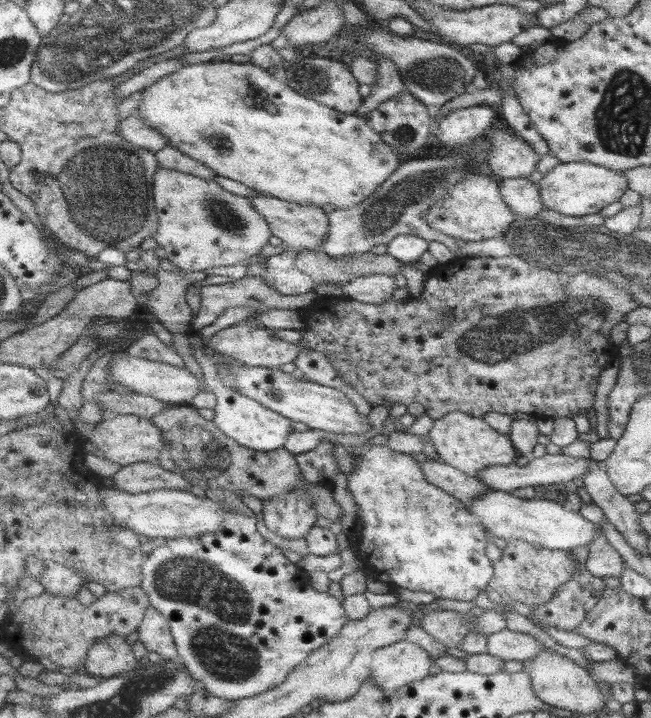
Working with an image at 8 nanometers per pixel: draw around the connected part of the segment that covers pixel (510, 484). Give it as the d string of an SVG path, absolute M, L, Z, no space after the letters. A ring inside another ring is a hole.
M560 453L533 458L527 466L492 466L480 474L480 479L496 491L513 492L536 484L565 484L574 478L584 478L592 458L572 458Z

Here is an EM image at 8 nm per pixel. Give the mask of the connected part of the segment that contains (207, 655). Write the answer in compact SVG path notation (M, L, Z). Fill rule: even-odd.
M231 511L229 512L228 521L224 525L225 529L207 533L200 537L181 537L166 540L166 544L158 547L151 553L150 560L145 564L143 587L149 594L151 606L156 607L170 621L173 635L177 640L180 660L184 662L187 671L202 686L211 690L216 696L221 696L231 701L240 700L241 698L252 698L284 684L296 668L307 662L315 650L324 648L352 620L347 613L344 600L339 600L328 592L316 589L312 583L311 576L303 568L296 566L293 560L284 555L281 548L274 546L272 542L268 542L260 534L260 530L258 530L259 520L258 516L244 516L241 512Z

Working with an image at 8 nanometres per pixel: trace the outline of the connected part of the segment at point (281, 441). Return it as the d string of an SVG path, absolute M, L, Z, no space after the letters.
M193 339L192 354L204 372L204 382L207 384L208 389L216 396L216 406L214 408L216 418L213 422L218 424L218 427L226 433L226 435L234 438L238 443L243 444L247 448L252 448L258 451L274 451L286 447L290 434L295 432L294 420L289 417L283 416L280 412L274 412L270 408L266 408L264 404L260 404L258 400L244 396L236 389L229 388L218 377L218 368L204 354L206 348L197 346L197 342Z

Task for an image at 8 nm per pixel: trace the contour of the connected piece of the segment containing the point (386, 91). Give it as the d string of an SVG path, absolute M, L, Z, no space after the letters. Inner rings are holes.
M381 60L380 65L379 81L372 88L371 95L365 99L361 108L356 112L368 120L370 120L371 112L380 108L381 104L407 90L405 78L396 62Z

